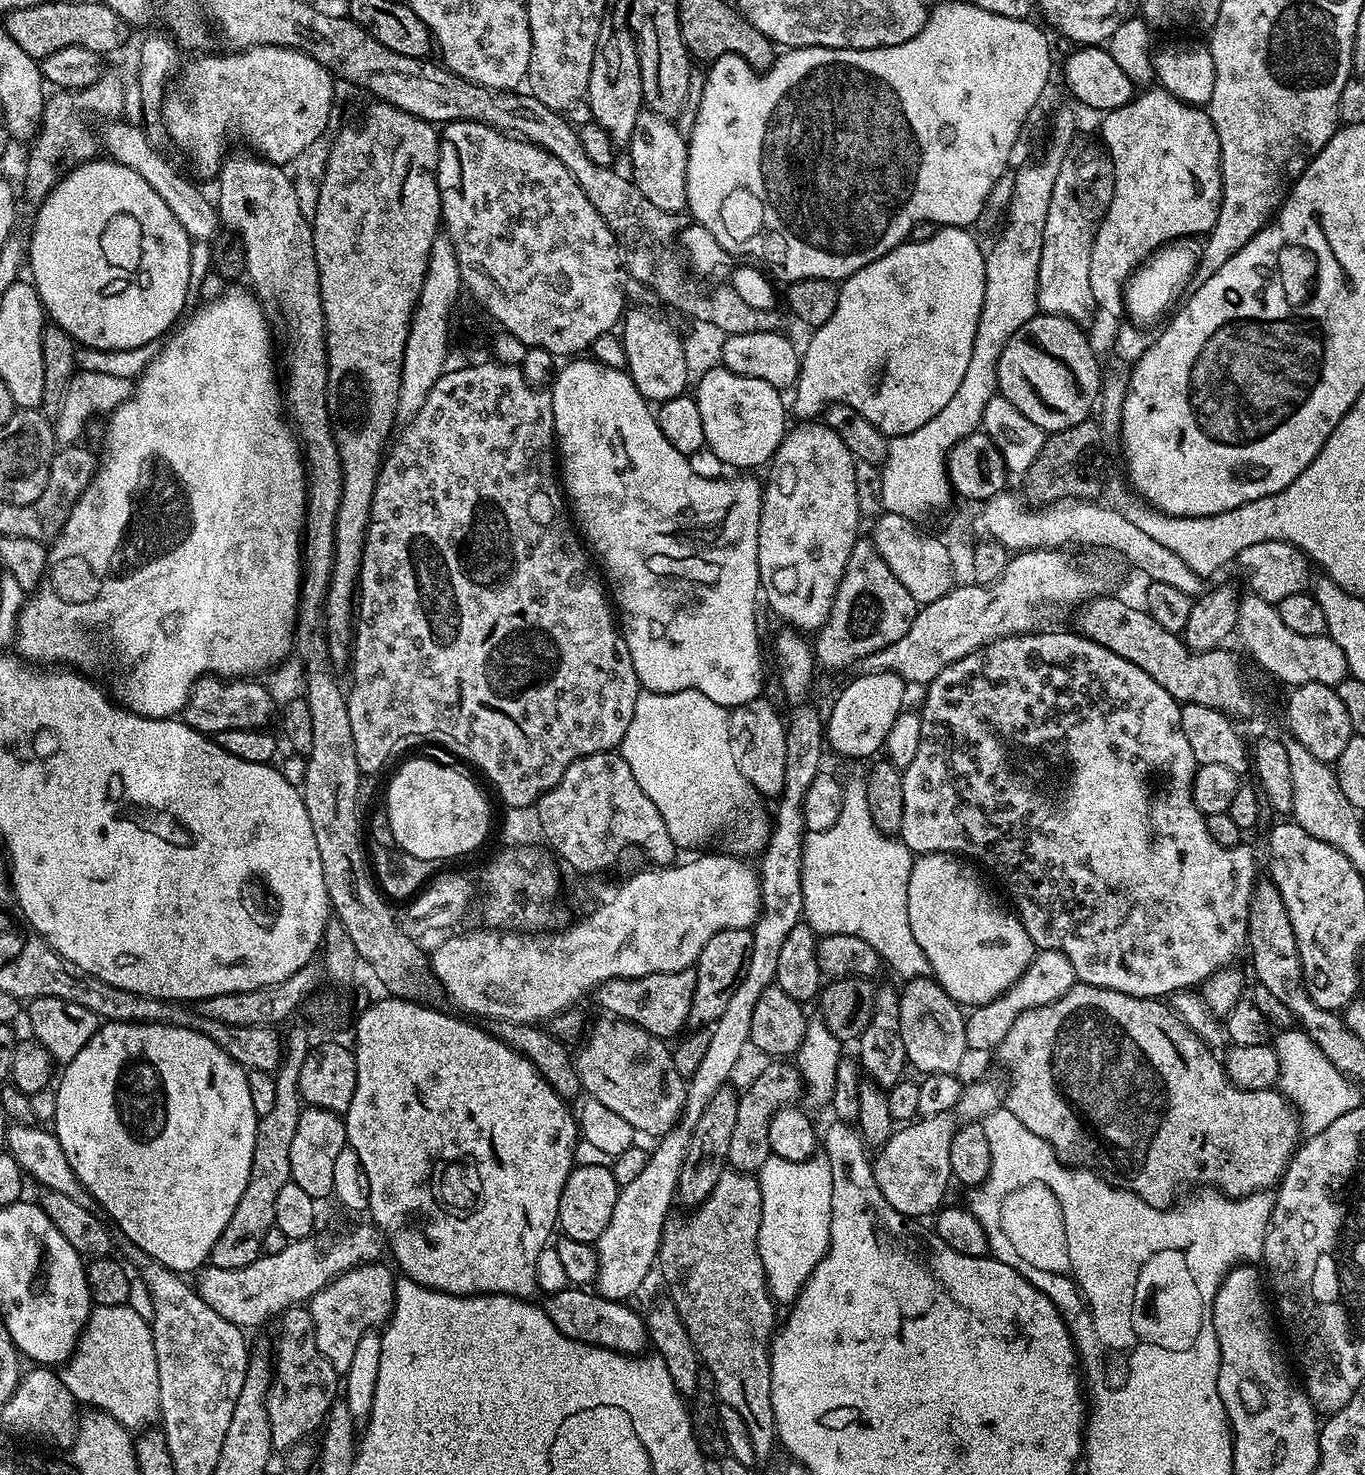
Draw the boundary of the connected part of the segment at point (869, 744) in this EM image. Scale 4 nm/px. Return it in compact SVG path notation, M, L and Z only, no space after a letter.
M865 672L858 676L841 690L840 697L832 704L832 713L826 716L827 747L852 760L875 757L884 747L886 734L890 734L890 726L894 726L894 718L906 708L906 683L898 674Z

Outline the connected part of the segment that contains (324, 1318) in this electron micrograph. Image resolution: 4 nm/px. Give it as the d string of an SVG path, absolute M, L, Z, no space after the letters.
M384 1262L361 1264L359 1268L351 1268L349 1272L343 1272L331 1280L310 1301L310 1311L314 1318L314 1338L318 1338L318 1350L322 1358L326 1358L330 1366L334 1366L337 1374L350 1370L350 1361L354 1349L358 1347L358 1338L387 1324L389 1316L392 1315L397 1277L392 1276L393 1269L389 1268Z

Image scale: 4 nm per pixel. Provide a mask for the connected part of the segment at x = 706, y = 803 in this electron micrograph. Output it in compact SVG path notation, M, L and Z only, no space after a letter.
M693 688L678 690L674 694L641 691L634 706L634 718L630 718L630 727L626 729L618 751L626 766L630 766L638 786L642 786L642 794L646 794L646 798L654 802L658 814L662 814L662 822L666 822L666 830L670 838L674 838L677 849L696 848L735 820L737 853L759 854L768 845L769 817L764 817L762 809L752 808L754 791L734 762L728 729L729 713L729 709L718 706L718 702L710 702L706 694Z

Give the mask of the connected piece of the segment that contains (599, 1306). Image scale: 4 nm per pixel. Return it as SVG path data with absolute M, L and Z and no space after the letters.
M568 1290L556 1292L542 1300L544 1313L558 1326L566 1338L583 1344L594 1344L597 1348L609 1348L622 1356L640 1356L643 1348L649 1347L648 1326L643 1315L640 1316L627 1303L608 1300L592 1290Z

